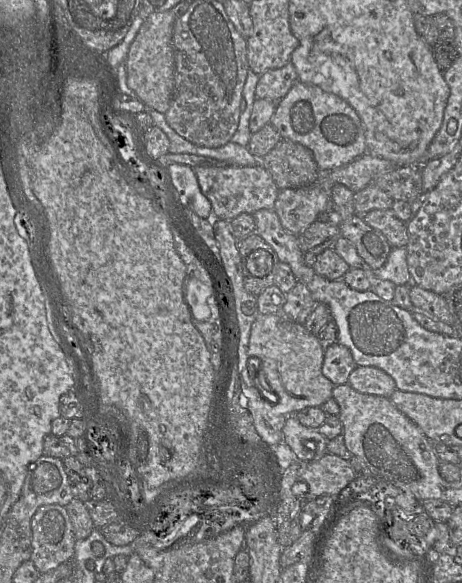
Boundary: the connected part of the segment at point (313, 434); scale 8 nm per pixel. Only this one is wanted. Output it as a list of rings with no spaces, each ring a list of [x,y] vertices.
[[[296,416],[286,418],[282,436],[284,442],[302,462],[317,460],[327,453],[329,440],[319,433],[318,429],[302,425]]]

